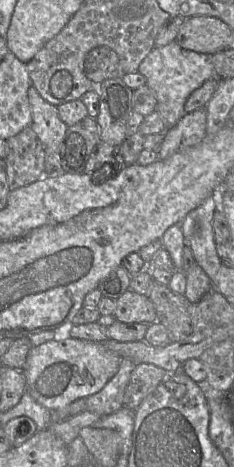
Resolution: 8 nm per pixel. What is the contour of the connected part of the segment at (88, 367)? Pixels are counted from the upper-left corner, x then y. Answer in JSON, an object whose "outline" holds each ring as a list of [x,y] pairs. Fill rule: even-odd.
{"outline":[[[60,335],[60,339],[53,339],[29,351],[23,368],[26,380],[26,390],[32,398],[50,411],[62,410],[79,398],[87,398],[99,392],[106,383],[117,373],[121,357],[108,350],[101,342],[91,342],[82,339]]]}

